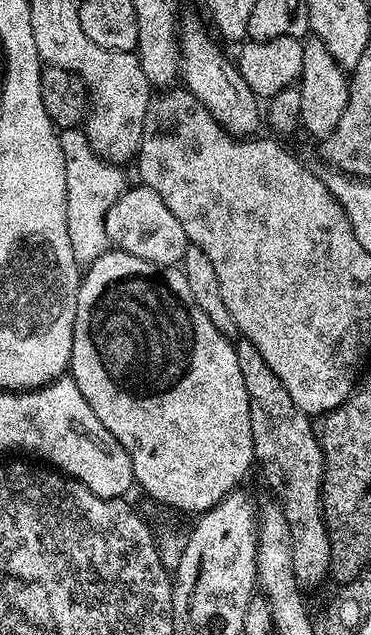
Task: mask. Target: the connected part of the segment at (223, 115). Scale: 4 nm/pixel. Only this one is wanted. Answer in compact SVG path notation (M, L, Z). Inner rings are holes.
M184 17L177 30L179 39L179 69L181 82L190 90L205 108L221 124L224 130L232 136L251 136L251 133L261 126L261 102L251 91L249 84L239 75L239 67L223 55L220 43L207 35L207 30L195 18Z

